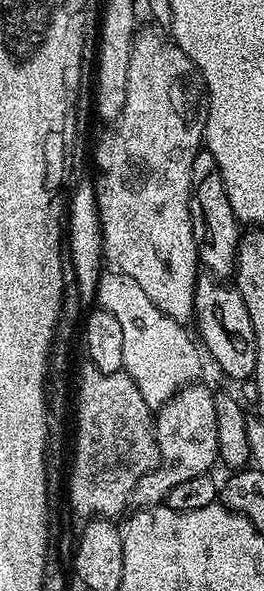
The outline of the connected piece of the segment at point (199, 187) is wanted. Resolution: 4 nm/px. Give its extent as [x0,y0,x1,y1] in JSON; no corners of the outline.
[189,148,241,279]

